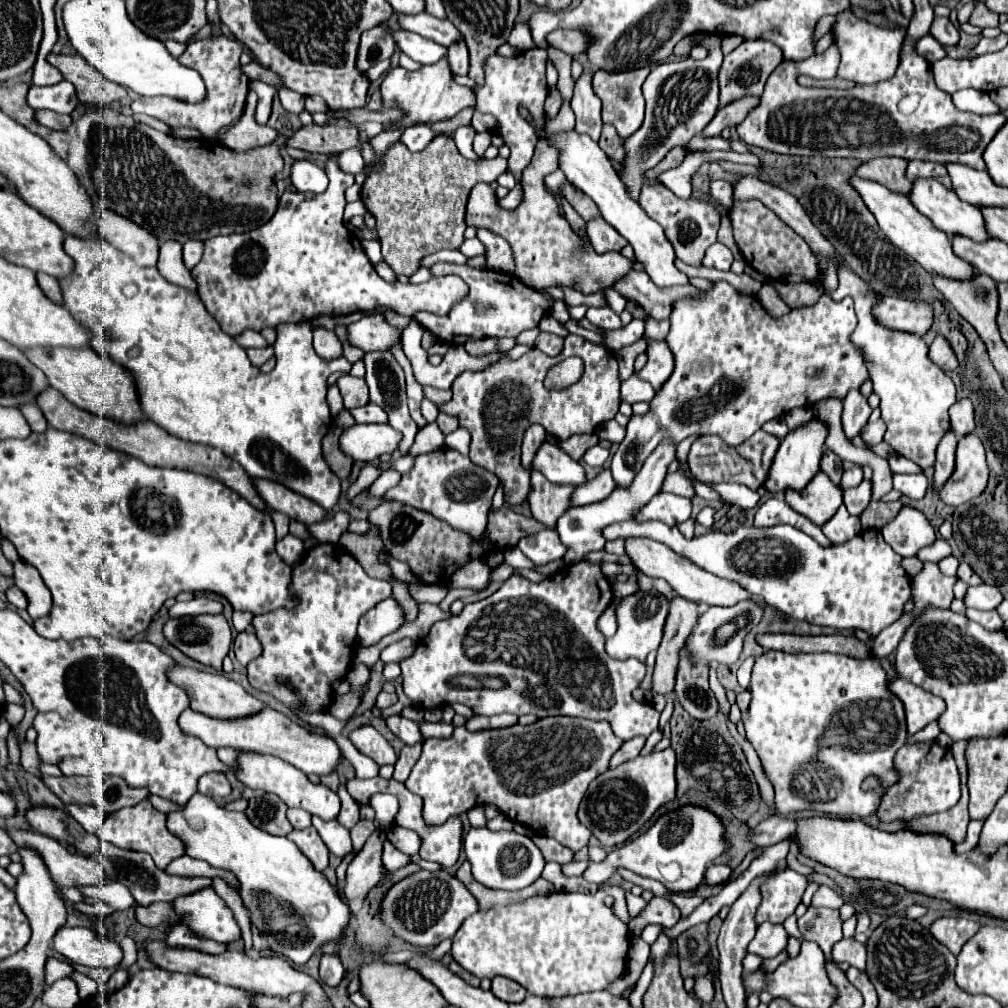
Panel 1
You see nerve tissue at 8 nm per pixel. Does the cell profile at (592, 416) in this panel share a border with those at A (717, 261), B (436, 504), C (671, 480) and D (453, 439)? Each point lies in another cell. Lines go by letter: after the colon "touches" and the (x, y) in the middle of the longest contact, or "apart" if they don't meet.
A: apart
B: touches (484, 468)
C: apart
D: touches (470, 437)

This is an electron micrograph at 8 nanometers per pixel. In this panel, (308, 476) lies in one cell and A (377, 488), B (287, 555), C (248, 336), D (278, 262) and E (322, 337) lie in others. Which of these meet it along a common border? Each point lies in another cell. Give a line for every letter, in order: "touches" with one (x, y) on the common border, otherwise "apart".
A: apart
B: apart
C: touches (238, 343)
D: touches (213, 316)
E: touches (317, 352)

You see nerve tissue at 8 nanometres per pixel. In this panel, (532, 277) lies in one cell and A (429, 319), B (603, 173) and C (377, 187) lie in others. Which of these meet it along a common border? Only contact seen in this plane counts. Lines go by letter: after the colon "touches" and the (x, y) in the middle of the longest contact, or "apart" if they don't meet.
A: touches (525, 283)
B: touches (555, 147)
C: touches (468, 197)

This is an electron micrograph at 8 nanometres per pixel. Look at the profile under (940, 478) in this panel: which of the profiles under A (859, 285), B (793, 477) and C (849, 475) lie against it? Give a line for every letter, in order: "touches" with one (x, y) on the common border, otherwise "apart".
A: touches (938, 445)
B: apart
C: apart

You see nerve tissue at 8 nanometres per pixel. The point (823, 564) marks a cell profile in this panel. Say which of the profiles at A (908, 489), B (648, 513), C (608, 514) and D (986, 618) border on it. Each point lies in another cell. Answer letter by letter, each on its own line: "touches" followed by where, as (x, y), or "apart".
A: apart
B: touches (656, 520)
C: touches (613, 523)
D: apart

